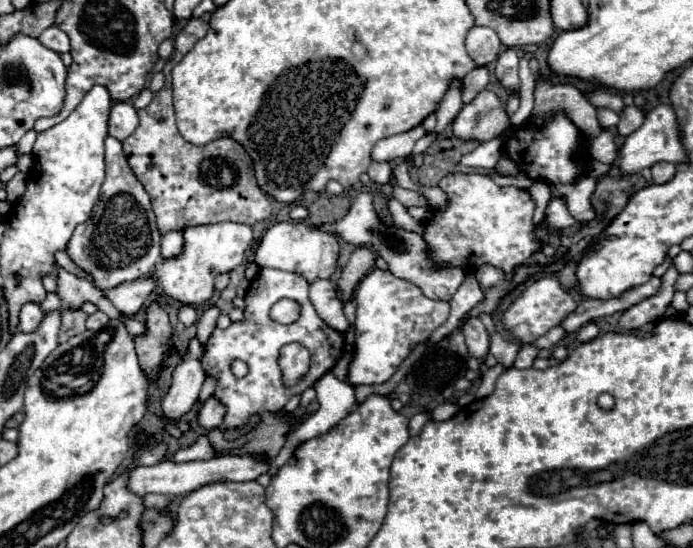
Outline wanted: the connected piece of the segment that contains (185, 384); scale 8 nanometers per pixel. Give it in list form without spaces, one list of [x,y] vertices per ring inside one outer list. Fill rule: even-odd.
[[[192,339],[182,363],[172,373],[172,387],[162,401],[162,413],[166,419],[174,421],[186,415],[198,401],[198,393],[206,377],[200,357],[202,357],[202,347],[198,339]]]

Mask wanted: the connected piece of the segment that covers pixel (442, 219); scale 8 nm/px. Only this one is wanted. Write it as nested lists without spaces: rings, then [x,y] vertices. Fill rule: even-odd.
[[[450,173],[444,179],[440,179],[438,187],[446,193],[448,203],[440,209],[432,209],[432,217],[424,227],[424,239],[430,247],[430,259],[434,259],[438,267],[462,267],[466,271],[472,271],[488,263],[502,269],[506,273],[506,281],[510,281],[514,277],[516,267],[530,259],[534,253],[542,251],[554,255],[554,247],[544,245],[536,237],[536,223],[532,221],[536,201],[530,197],[528,191],[518,187],[500,187],[492,181],[490,175],[484,173]]]

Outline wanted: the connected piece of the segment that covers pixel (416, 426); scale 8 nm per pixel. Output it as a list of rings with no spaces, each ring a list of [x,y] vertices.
[[[422,411],[422,413],[412,415],[412,419],[410,419],[410,435],[412,435],[412,437],[418,435],[418,433],[422,431],[422,427],[424,427],[430,419],[432,419],[432,417],[430,417],[428,411]]]

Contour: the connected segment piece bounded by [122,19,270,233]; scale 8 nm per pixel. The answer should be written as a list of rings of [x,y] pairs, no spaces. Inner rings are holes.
[[[190,19],[174,37],[174,55],[164,65],[166,85],[162,91],[154,93],[154,99],[148,107],[138,111],[140,125],[136,131],[122,141],[124,155],[130,163],[134,175],[144,185],[146,193],[152,199],[152,209],[156,213],[160,233],[172,229],[184,231],[190,225],[204,223],[246,223],[254,225],[270,215],[270,199],[258,189],[254,179],[254,169],[248,153],[240,143],[230,137],[212,141],[210,145],[196,147],[180,135],[176,127],[174,107],[172,107],[172,77],[170,69],[202,39],[208,31],[208,23],[202,19]]]

